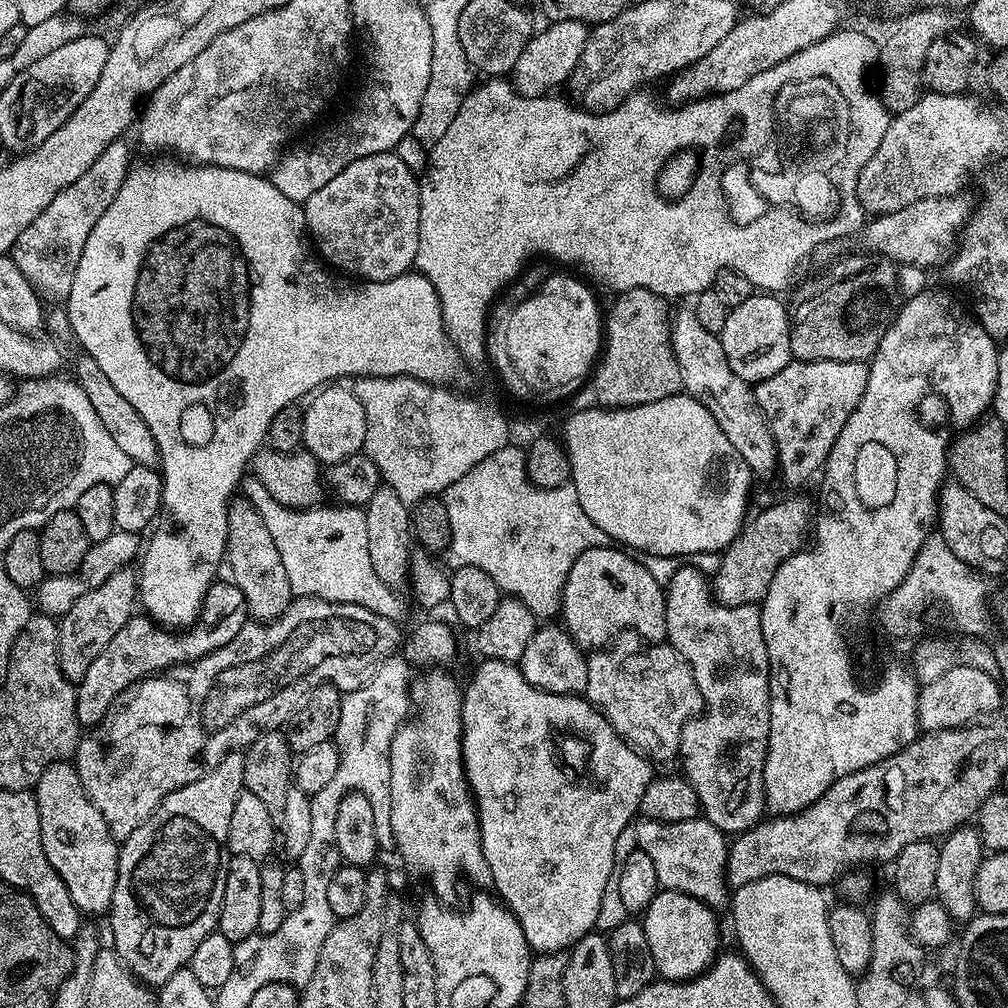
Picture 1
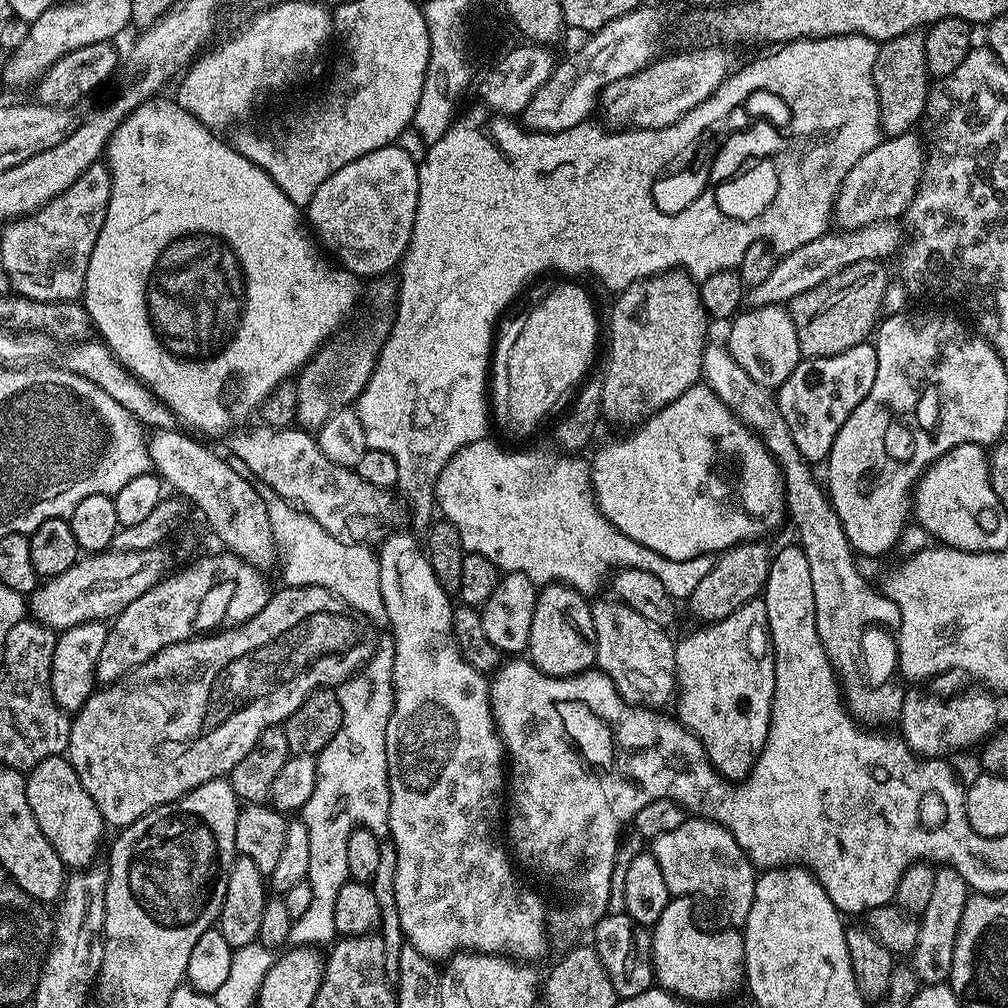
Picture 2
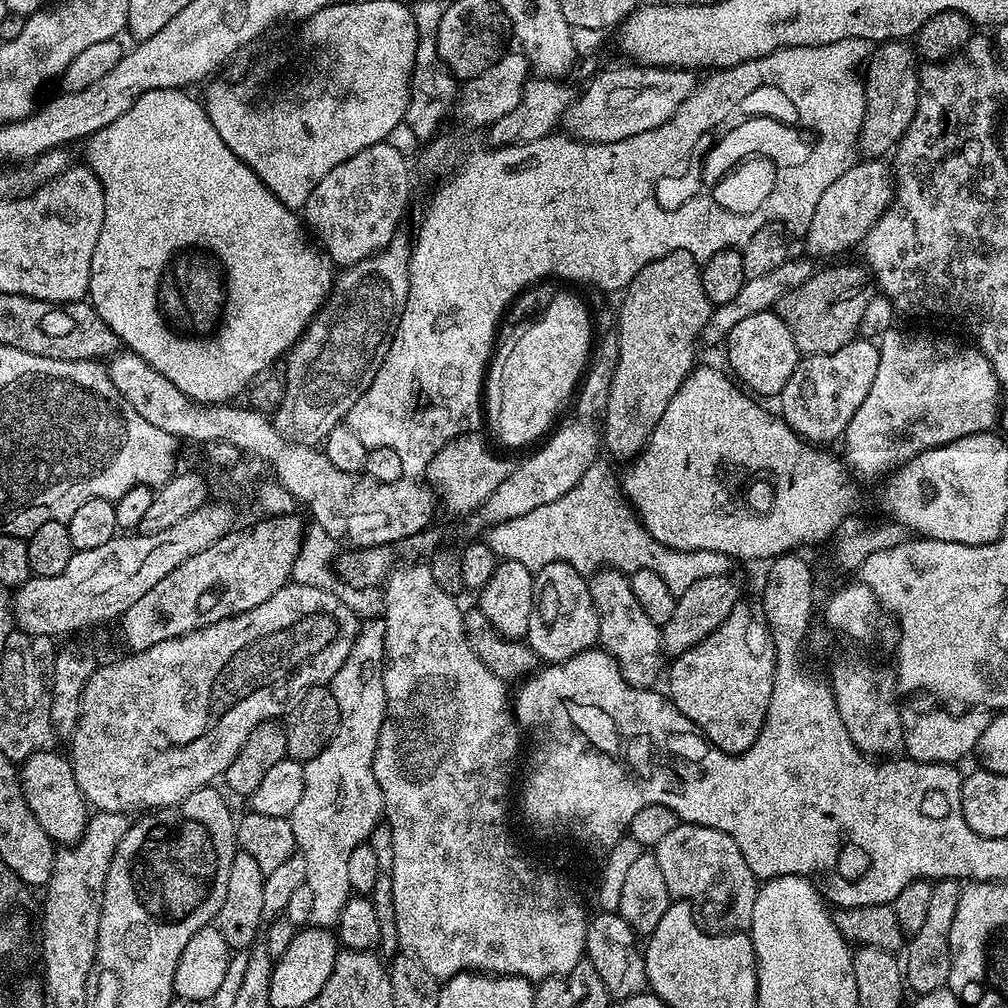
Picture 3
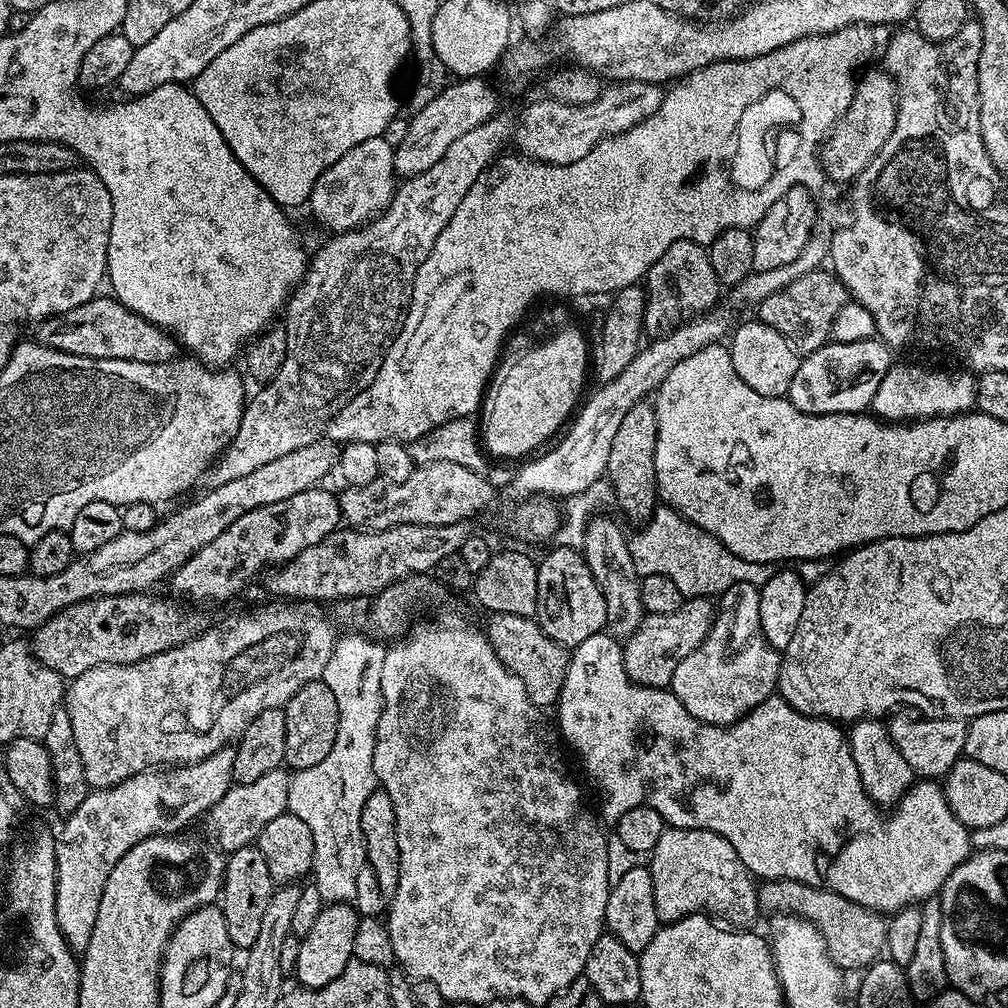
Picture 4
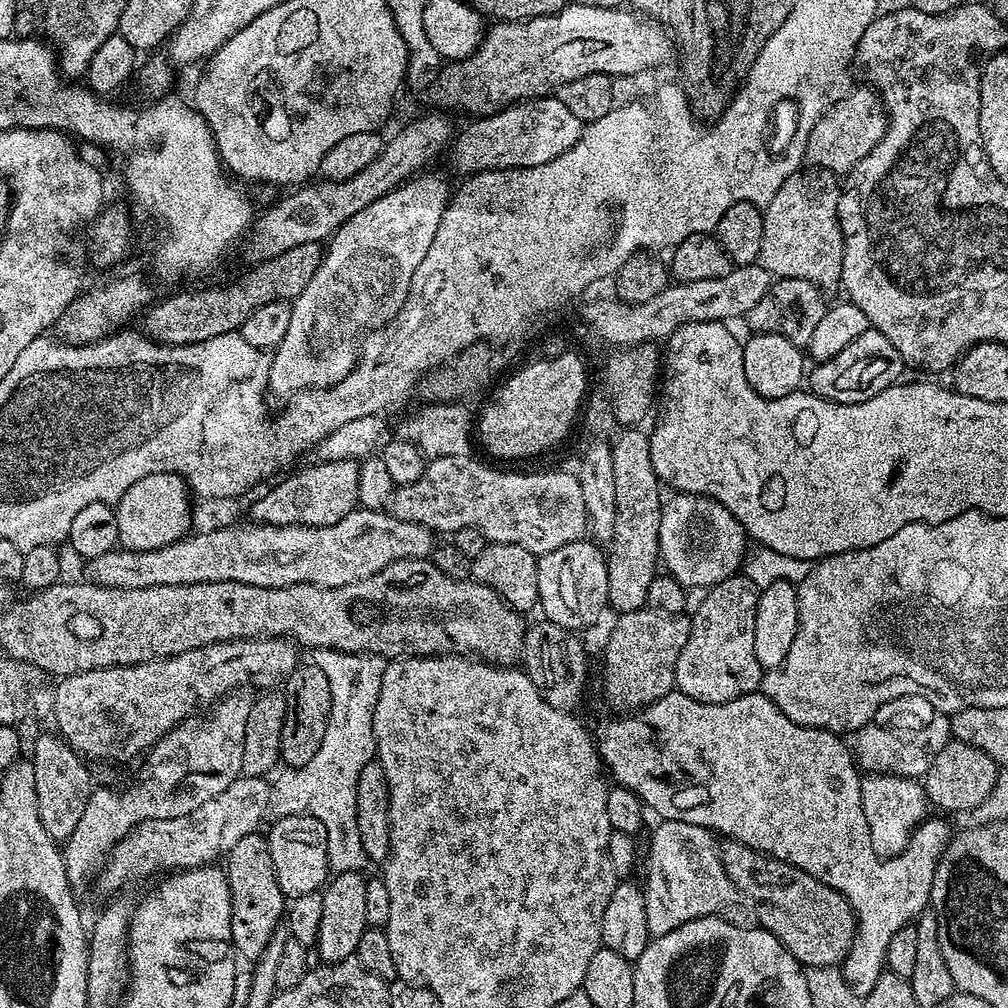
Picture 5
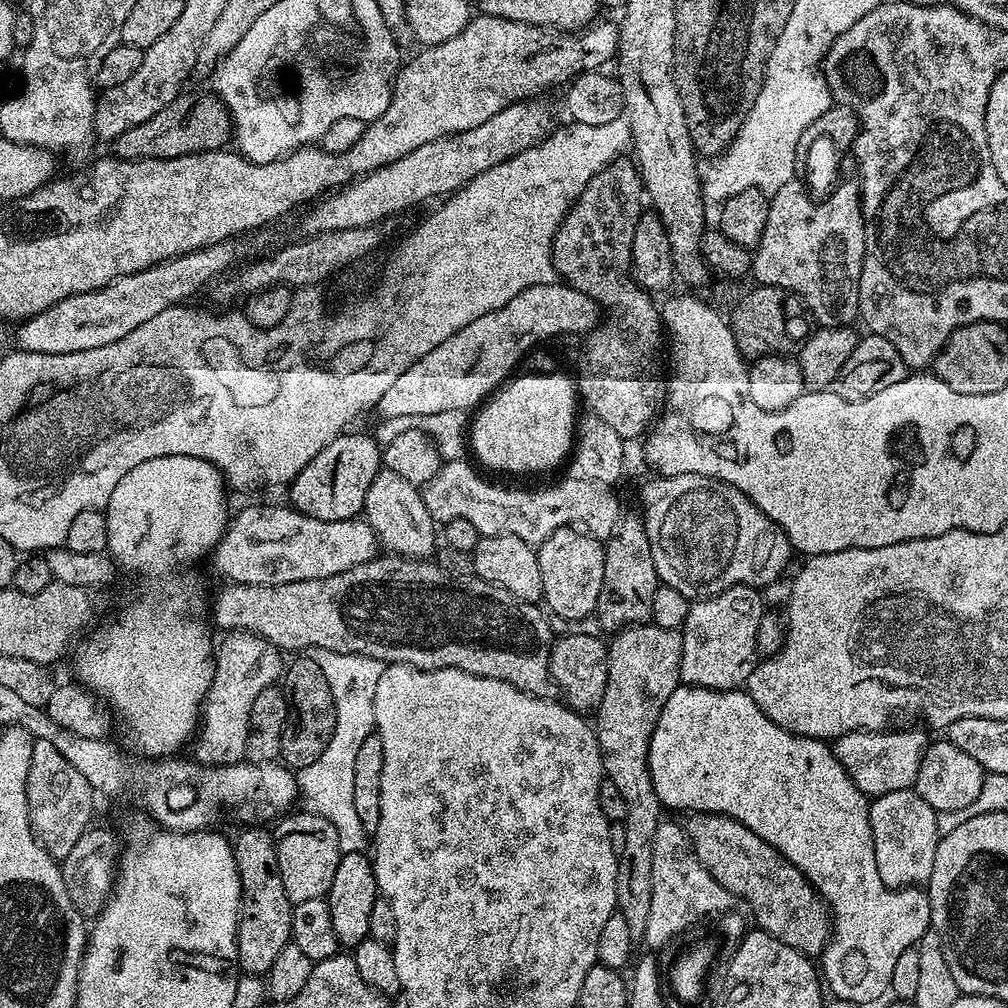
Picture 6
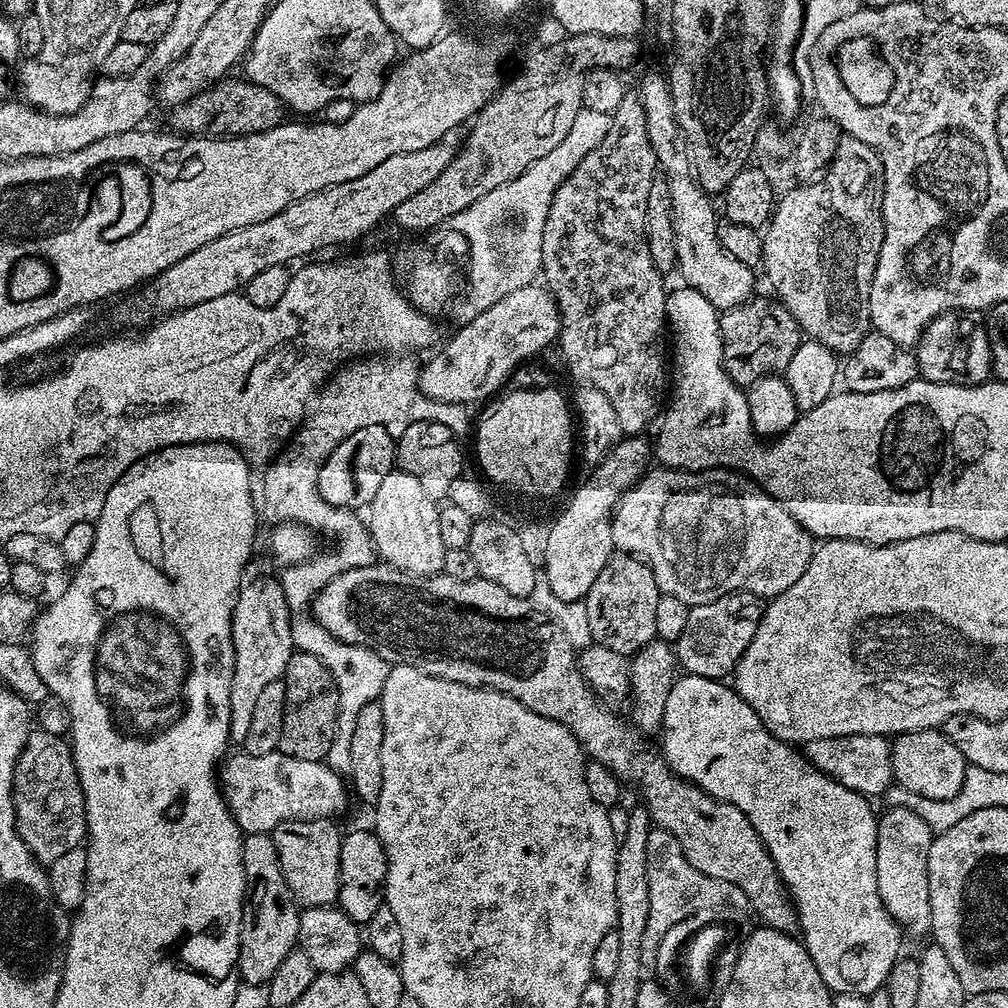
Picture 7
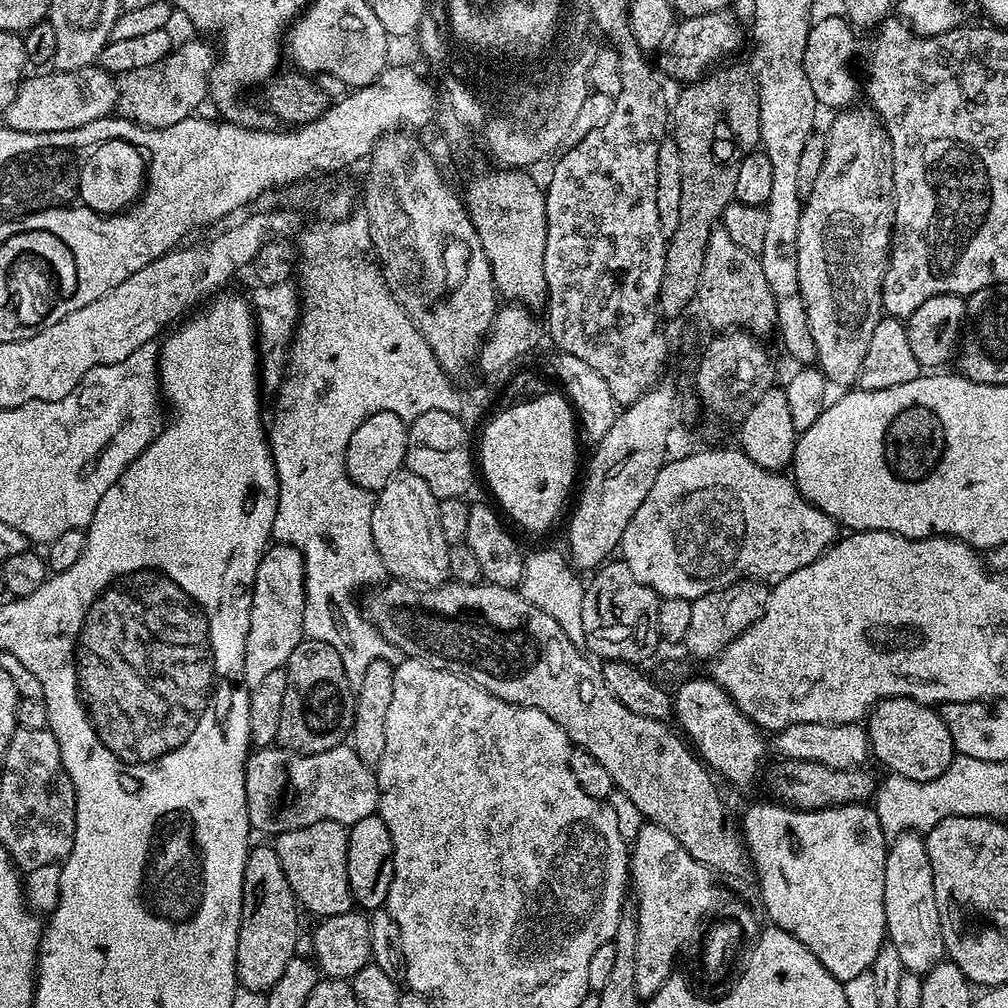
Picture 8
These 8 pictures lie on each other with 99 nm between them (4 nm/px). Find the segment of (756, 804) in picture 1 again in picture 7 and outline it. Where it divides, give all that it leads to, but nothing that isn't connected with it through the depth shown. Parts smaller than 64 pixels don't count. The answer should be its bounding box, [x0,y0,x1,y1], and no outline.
[674,591,764,680]

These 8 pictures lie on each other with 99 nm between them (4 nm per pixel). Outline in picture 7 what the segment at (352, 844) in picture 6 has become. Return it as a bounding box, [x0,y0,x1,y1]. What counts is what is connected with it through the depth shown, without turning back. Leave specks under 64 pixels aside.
[262,403,390,762]

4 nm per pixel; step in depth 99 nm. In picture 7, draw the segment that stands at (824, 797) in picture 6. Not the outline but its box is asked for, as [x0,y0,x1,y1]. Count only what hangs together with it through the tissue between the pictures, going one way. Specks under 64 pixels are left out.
[662,674,902,997]

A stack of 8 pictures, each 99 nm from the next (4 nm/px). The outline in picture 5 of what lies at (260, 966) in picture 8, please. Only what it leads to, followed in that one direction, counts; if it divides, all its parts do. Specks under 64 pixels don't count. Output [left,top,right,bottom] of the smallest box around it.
[226,831,286,962]

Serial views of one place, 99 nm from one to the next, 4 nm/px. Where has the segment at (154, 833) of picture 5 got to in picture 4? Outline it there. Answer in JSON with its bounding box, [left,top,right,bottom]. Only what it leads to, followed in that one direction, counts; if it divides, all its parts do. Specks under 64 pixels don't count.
[207,768,290,854]

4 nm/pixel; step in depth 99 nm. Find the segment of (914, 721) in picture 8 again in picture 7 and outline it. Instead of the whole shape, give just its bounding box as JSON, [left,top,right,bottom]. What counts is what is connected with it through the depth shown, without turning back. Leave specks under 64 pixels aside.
[891,728,969,800]

